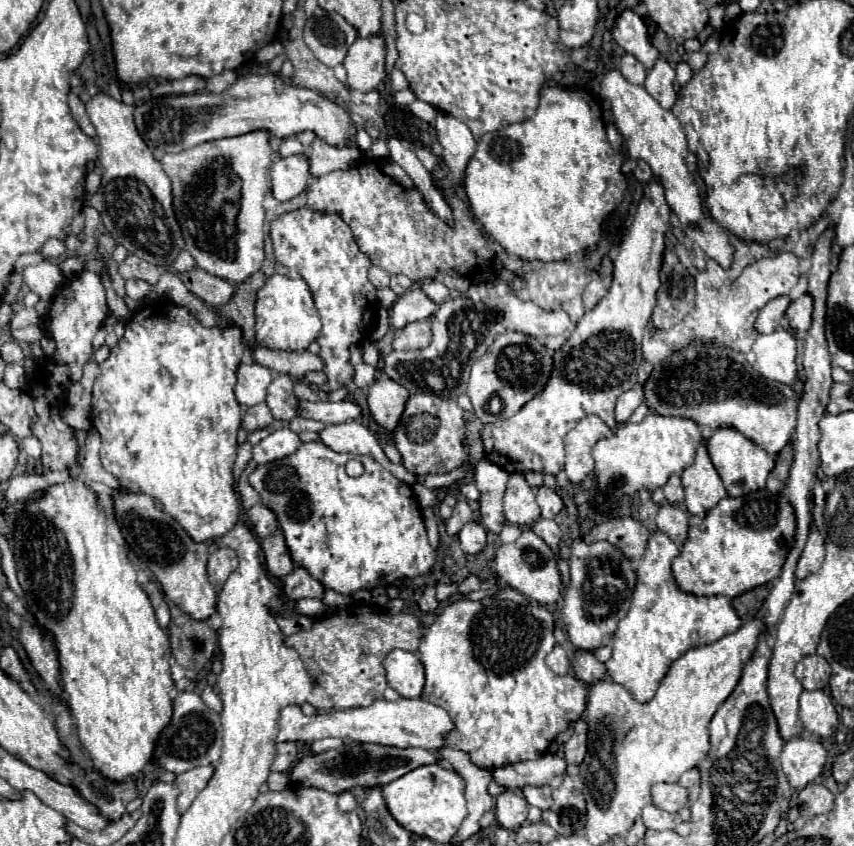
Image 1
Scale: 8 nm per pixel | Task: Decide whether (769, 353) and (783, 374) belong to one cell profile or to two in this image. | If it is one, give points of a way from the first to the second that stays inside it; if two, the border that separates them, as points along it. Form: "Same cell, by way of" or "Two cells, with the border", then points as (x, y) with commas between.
Same cell, by way of (779, 373)

